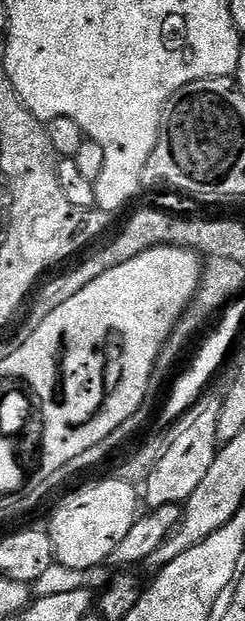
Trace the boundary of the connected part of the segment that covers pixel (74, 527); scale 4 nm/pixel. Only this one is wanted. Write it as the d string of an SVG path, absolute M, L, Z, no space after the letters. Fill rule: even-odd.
M116 476L81 486L74 494L67 495L54 508L47 523L56 565L69 570L93 570L100 562L108 563L111 552L115 552L115 544L137 523L137 498L139 502L138 487Z

